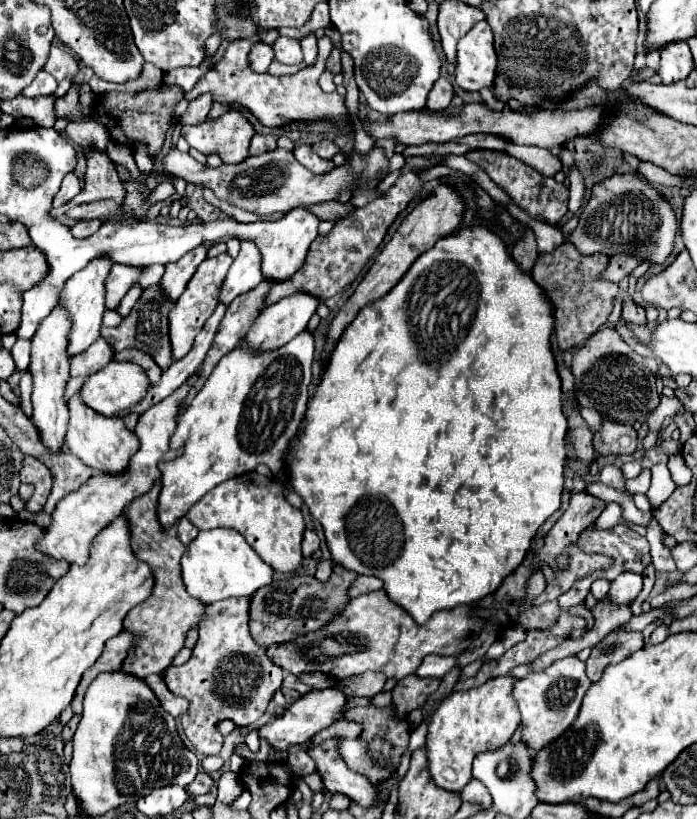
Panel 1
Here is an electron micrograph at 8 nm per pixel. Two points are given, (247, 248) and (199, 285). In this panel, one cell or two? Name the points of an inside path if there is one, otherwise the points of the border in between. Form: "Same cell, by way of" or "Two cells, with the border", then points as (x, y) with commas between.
Two cells, with the border (219, 305), (218, 290), (221, 288), (222, 280), (225, 279), (227, 273), (229, 272), (229, 267), (231, 267), (232, 265), (233, 258)

